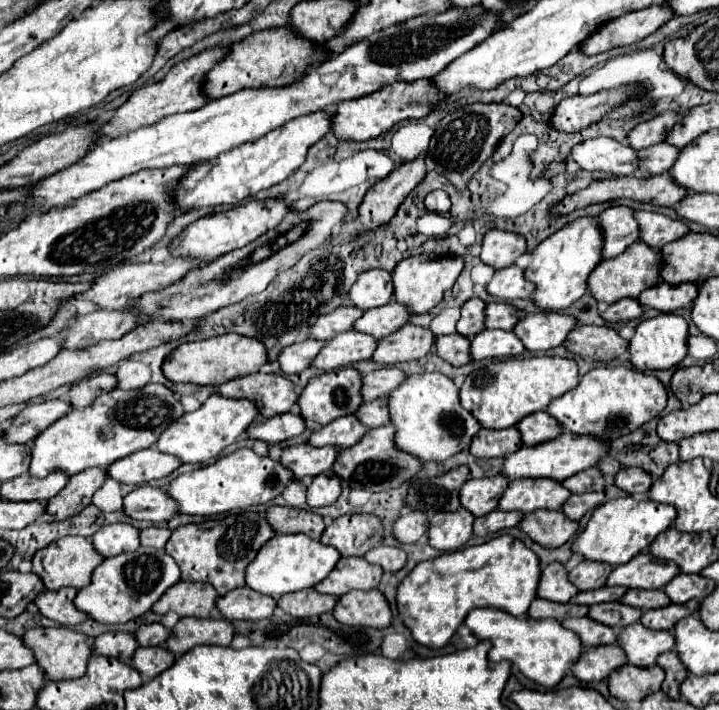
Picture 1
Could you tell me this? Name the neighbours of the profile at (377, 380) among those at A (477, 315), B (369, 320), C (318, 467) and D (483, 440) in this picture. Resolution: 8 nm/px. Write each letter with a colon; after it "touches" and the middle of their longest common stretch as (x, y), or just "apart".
A: apart
B: apart
C: apart
D: apart

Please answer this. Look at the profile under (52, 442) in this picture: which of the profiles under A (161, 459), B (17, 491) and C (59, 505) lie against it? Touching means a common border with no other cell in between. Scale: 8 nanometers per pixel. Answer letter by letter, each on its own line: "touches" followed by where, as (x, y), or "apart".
A: touches (130, 453)
B: touches (49, 473)
C: touches (89, 467)

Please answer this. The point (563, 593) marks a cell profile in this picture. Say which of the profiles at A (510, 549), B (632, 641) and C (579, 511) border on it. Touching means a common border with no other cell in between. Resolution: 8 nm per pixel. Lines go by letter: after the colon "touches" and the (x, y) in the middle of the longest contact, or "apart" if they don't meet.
A: touches (539, 581)
B: apart
C: apart

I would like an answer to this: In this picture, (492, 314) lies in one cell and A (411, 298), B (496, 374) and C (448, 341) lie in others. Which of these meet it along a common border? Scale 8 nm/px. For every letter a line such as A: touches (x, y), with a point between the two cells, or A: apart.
A: apart
B: apart
C: apart

